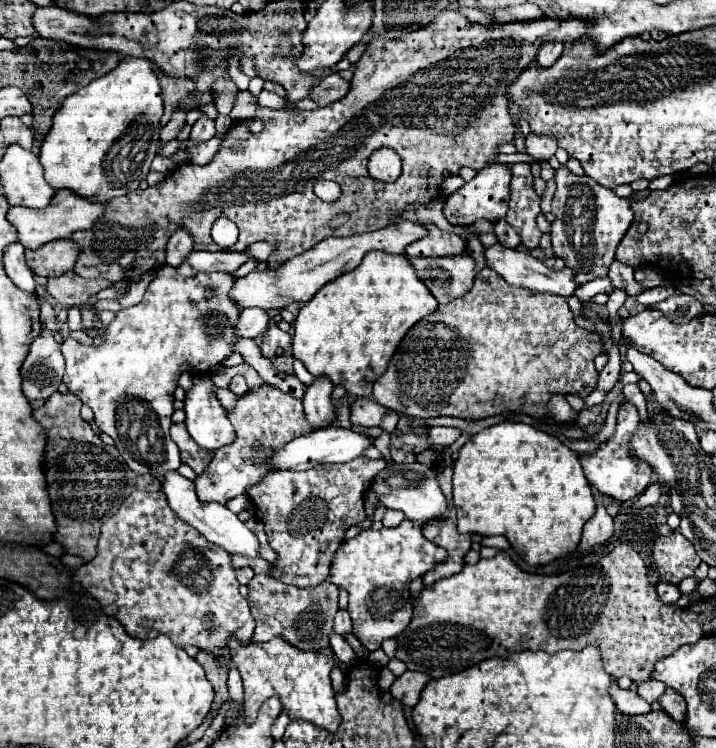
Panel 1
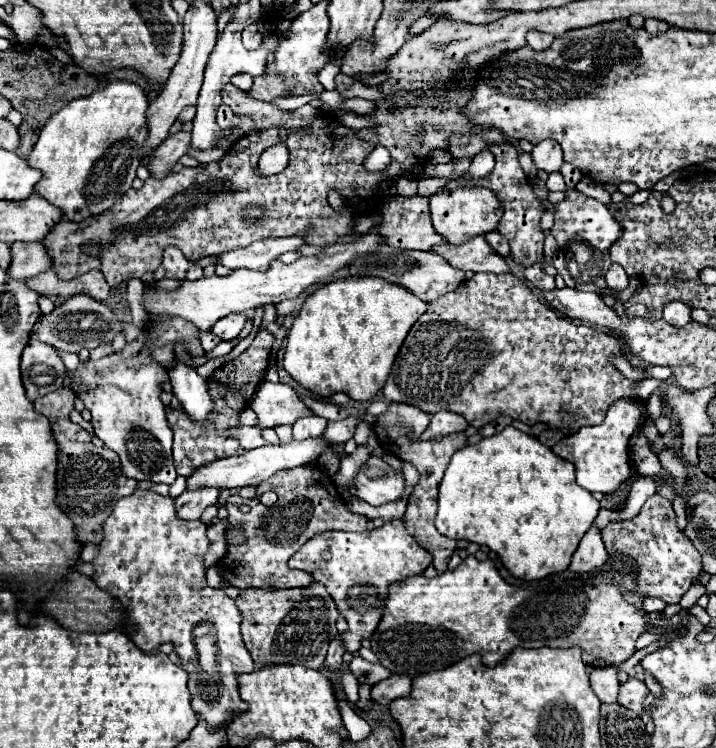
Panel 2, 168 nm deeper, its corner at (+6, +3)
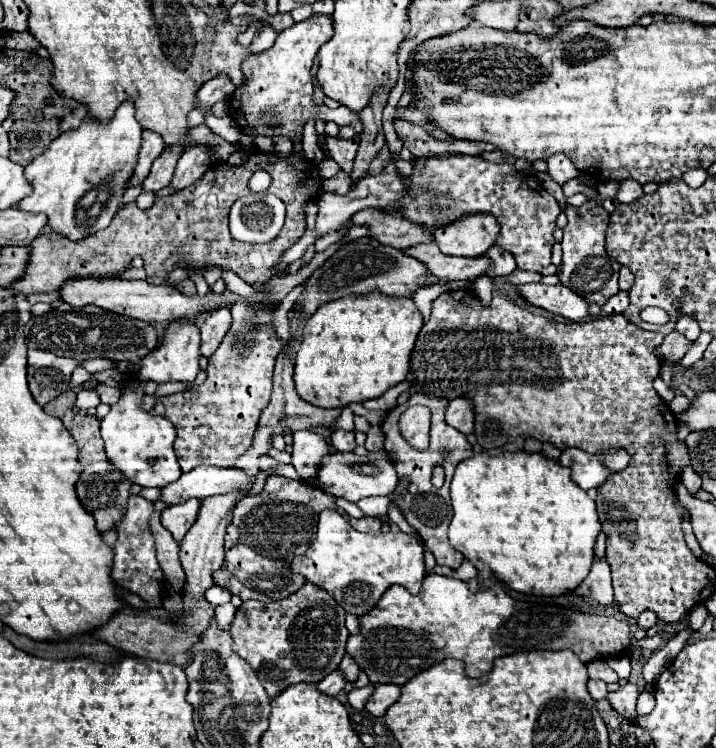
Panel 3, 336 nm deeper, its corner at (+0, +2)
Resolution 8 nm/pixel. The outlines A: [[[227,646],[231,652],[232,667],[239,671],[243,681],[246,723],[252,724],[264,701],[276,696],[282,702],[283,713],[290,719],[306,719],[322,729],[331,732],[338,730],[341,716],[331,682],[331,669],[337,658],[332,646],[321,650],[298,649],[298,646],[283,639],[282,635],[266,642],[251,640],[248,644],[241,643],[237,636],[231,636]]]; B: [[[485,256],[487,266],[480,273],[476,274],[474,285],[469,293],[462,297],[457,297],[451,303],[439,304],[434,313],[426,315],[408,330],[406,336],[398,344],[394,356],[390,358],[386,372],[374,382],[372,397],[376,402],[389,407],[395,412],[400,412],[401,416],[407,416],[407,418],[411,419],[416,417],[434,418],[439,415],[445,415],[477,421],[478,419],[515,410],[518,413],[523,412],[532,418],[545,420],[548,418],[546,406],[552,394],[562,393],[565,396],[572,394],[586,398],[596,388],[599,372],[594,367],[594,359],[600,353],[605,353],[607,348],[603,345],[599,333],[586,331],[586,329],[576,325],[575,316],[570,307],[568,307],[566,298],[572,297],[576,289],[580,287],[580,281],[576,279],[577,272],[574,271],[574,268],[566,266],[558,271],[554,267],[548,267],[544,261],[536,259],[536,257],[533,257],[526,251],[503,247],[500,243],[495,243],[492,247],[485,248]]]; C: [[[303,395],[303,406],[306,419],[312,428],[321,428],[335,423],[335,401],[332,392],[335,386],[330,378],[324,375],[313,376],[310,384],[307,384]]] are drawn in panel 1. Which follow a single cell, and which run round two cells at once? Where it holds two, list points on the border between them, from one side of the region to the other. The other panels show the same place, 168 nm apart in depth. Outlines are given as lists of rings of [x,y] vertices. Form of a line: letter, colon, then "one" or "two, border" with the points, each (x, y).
A: one
B: two, border (487, 266), (510, 284), (521, 286), (527, 290), (551, 293), (565, 298)
C: one

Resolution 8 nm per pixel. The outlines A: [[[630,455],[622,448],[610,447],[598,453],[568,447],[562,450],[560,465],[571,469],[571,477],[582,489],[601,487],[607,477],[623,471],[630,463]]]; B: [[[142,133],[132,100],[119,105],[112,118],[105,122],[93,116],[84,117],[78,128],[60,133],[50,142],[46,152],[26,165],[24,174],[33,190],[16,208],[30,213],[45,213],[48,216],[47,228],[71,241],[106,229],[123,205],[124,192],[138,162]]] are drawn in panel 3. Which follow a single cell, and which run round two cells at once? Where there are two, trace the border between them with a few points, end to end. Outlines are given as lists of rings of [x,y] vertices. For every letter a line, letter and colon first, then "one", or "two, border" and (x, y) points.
A: two, border (618, 450), (610, 452), (603, 459), (603, 462), (614, 471)
B: one

